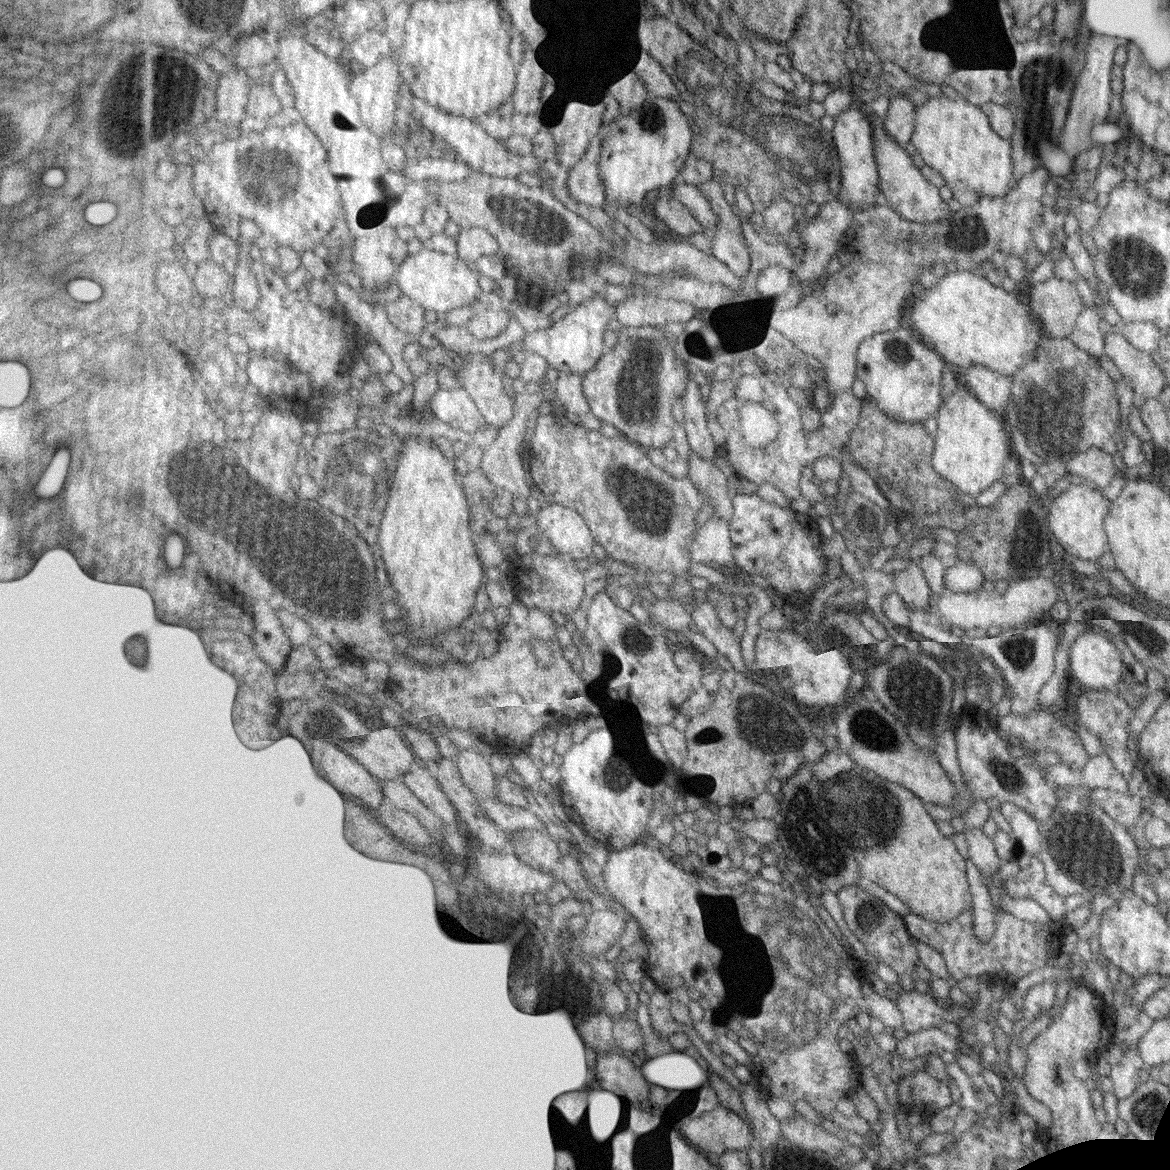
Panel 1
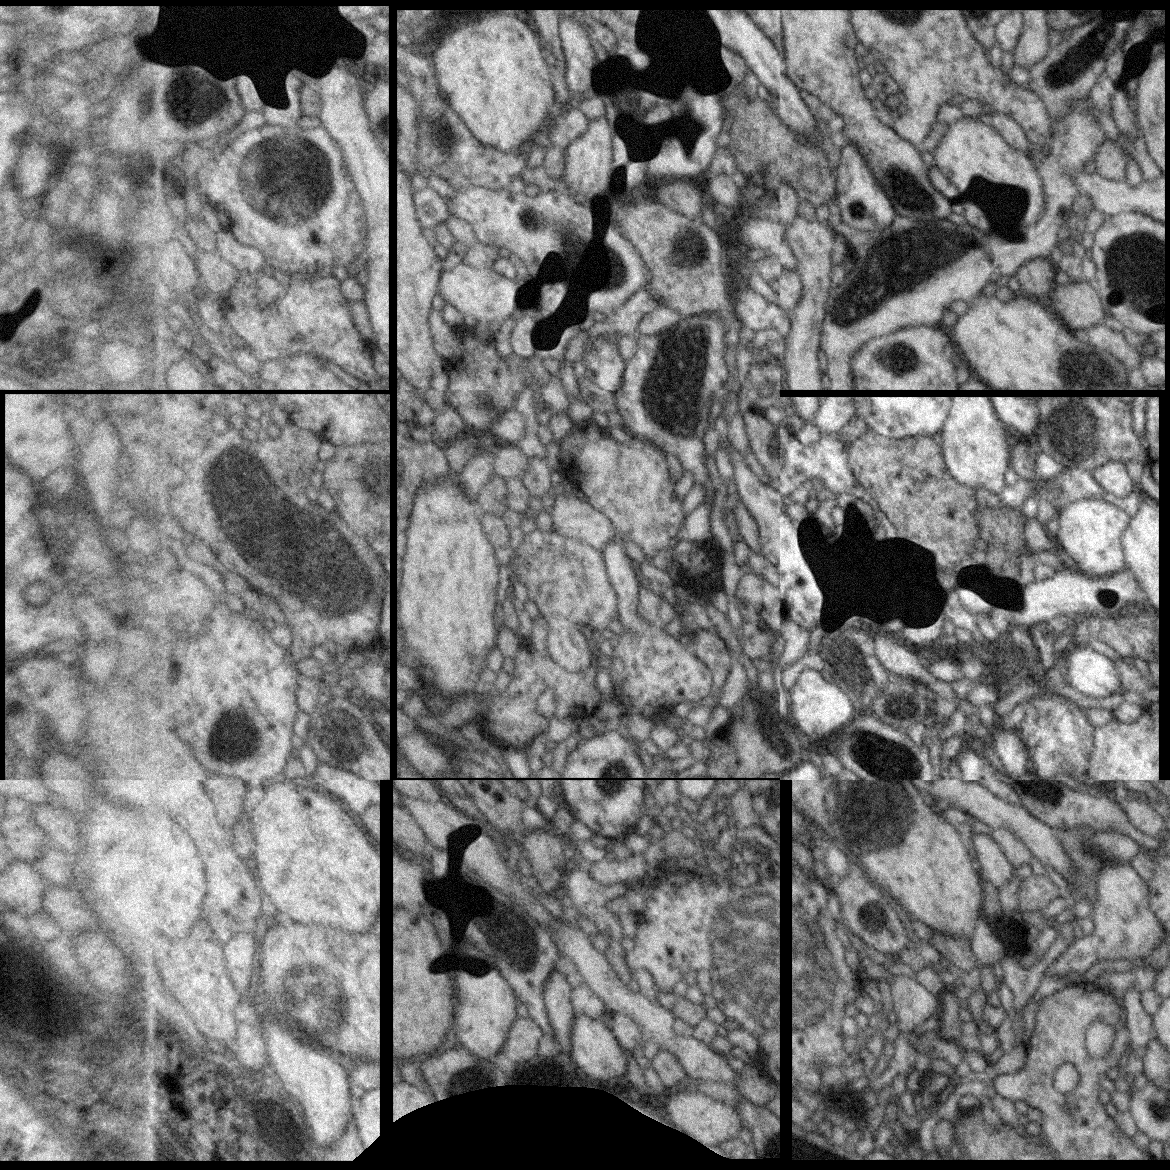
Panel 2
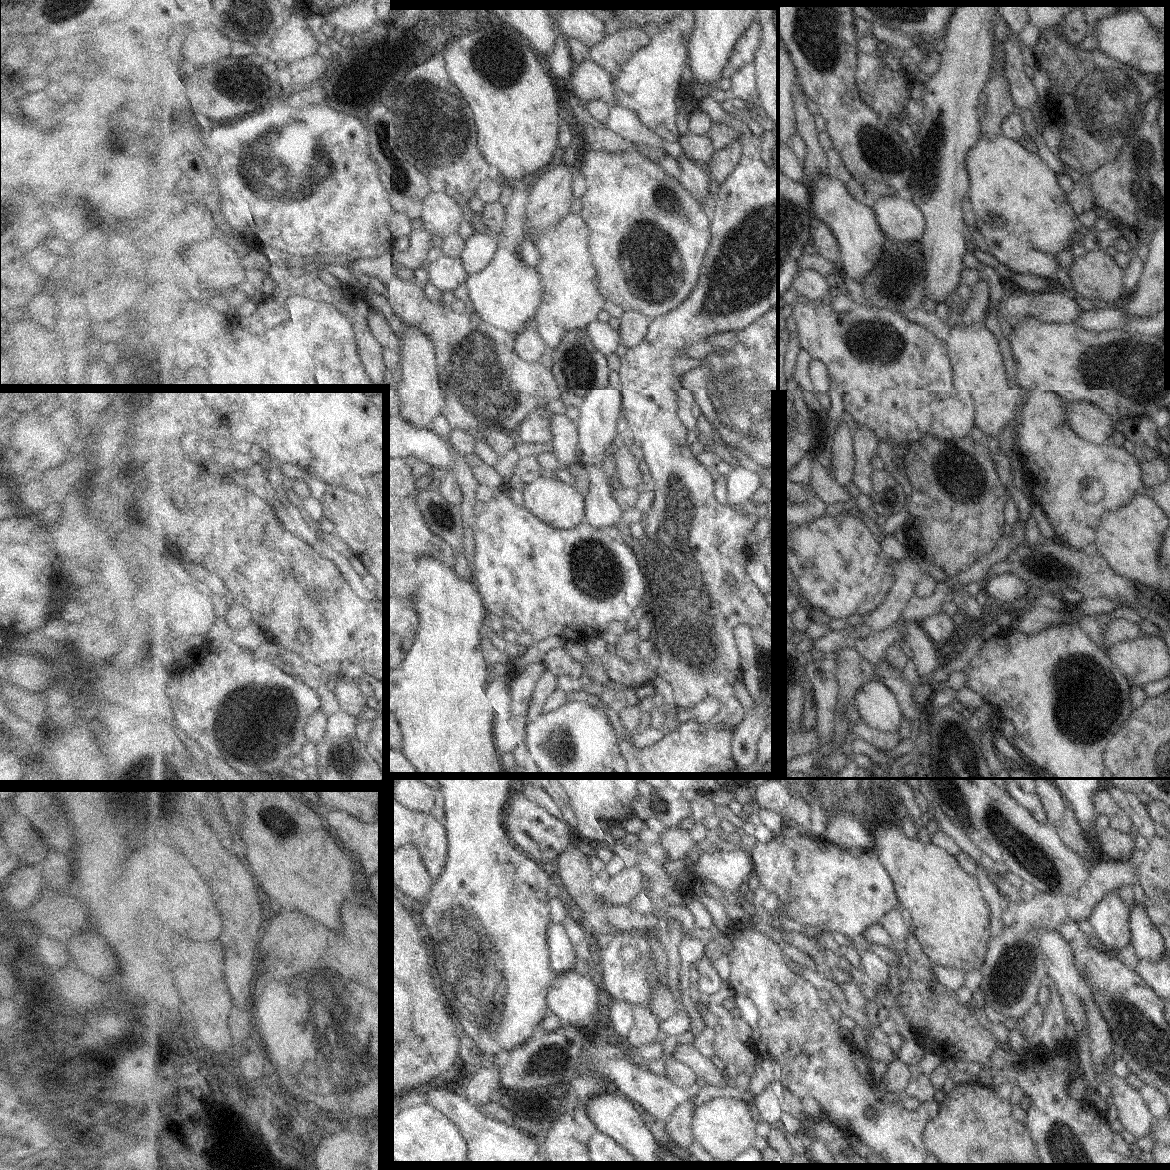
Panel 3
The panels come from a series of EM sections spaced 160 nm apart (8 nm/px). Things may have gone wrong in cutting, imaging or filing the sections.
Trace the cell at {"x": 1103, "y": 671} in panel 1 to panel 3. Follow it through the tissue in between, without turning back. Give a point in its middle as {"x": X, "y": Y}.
{"x": 1148, "y": 658}

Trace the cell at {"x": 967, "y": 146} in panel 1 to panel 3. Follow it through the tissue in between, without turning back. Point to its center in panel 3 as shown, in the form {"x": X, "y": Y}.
{"x": 1026, "y": 219}

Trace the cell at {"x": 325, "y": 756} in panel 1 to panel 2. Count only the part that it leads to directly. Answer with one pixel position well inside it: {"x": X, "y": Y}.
{"x": 359, "y": 794}

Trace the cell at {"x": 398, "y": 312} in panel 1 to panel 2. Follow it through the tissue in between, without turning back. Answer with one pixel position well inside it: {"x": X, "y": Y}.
{"x": 485, "y": 389}

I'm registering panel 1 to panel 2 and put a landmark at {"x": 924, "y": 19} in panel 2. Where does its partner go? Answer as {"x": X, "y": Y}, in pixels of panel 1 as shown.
{"x": 918, "y": 11}

